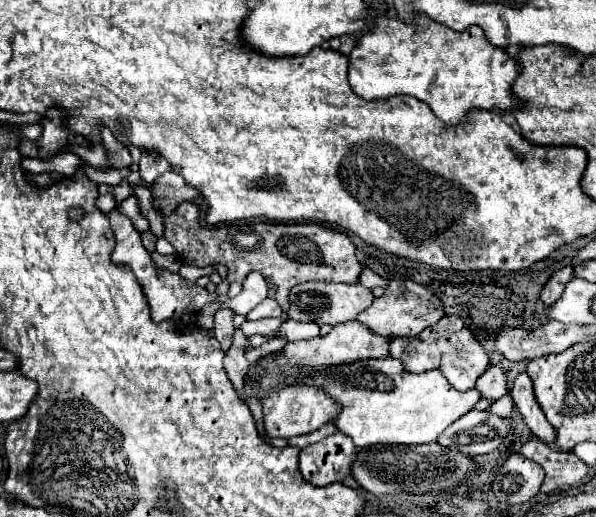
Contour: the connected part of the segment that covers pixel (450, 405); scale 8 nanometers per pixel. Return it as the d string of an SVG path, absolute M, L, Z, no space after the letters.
M387 356L379 360L355 360L349 364L329 366L321 368L319 372L313 372L313 376L303 376L303 384L313 384L317 388L323 388L329 392L329 396L341 406L341 412L331 420L339 432L353 438L355 446L369 448L377 444L429 444L439 438L439 434L453 424L459 416L469 412L473 404L479 400L477 390L469 392L457 392L441 372L423 372L423 374L407 374L403 372L403 366L399 360Z

